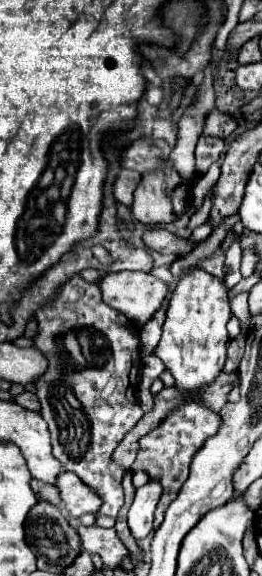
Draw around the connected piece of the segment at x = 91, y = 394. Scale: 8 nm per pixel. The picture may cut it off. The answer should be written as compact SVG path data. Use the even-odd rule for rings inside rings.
M72 277L60 297L50 305L38 311L36 315L40 333L34 337L34 347L40 349L50 365L48 371L36 381L36 395L42 405L42 417L52 433L52 449L54 457L62 463L66 471L76 473L86 485L90 485L104 501L102 509L96 515L116 517L118 509L124 503L122 479L128 469L120 467L112 461L112 453L124 435L140 421L144 411L138 405L136 389L130 389L132 375L136 371L138 383L138 365L140 365L140 339L136 325L128 321L120 311L112 309L102 301L102 293L98 285L86 283L82 277ZM108 387L108 397L102 397L102 391Z

